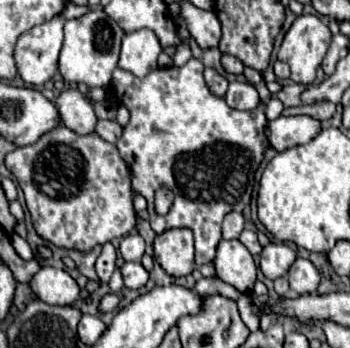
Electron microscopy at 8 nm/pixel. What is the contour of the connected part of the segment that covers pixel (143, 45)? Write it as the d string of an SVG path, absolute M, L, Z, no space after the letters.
M148 28L130 32L122 38L122 52L118 66L142 78L154 68L158 68L158 54L162 52L160 40Z

